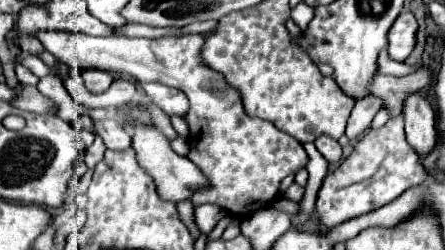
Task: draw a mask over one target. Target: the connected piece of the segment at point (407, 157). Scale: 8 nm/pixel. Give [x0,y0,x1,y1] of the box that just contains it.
[317,117,427,229]

